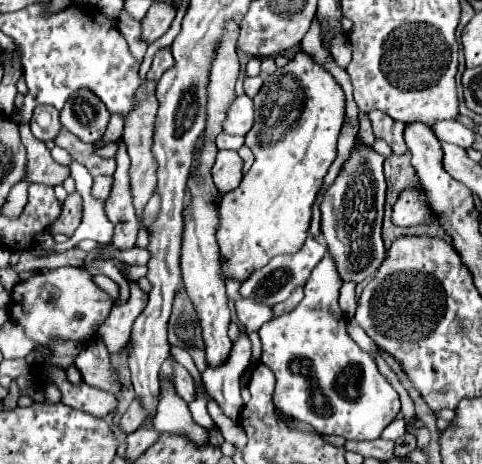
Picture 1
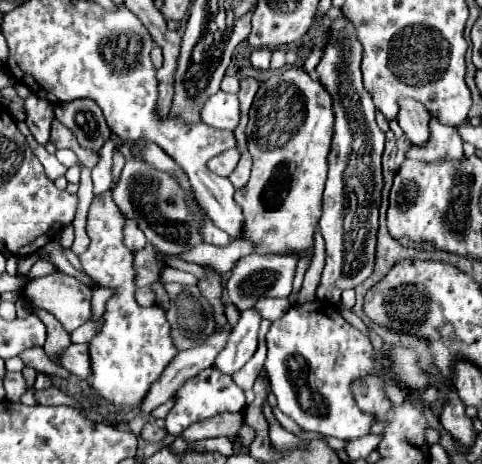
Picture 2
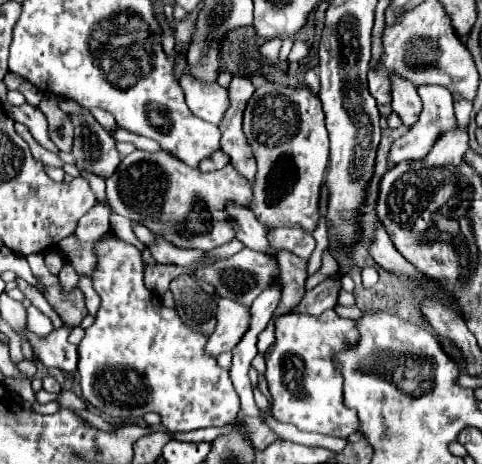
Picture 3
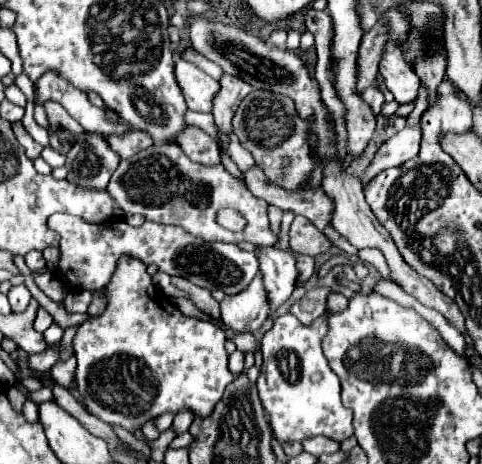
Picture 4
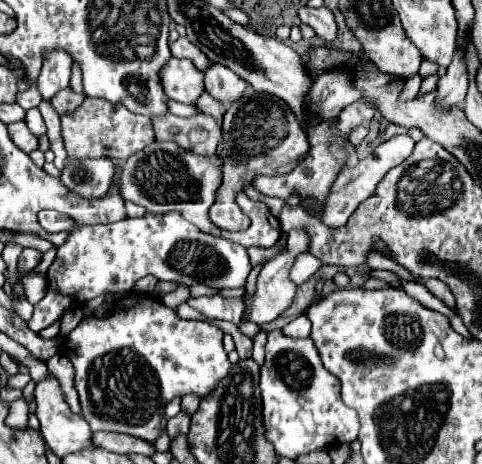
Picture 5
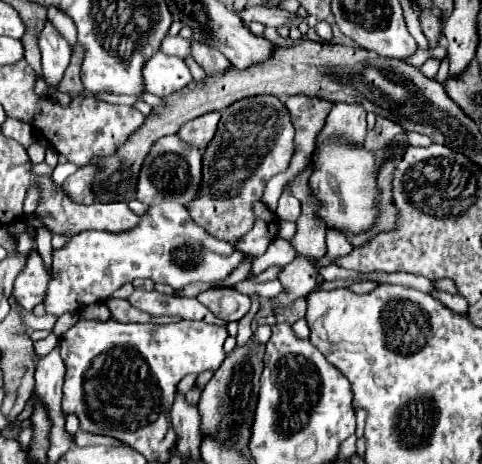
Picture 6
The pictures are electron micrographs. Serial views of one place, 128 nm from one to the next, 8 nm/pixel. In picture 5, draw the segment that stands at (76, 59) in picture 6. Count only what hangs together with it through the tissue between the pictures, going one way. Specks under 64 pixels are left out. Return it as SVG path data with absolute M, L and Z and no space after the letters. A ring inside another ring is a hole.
M66 88L66 90L58 92L50 100L50 104L60 116L64 116L68 112L76 112L76 108L82 104L82 100L84 100L84 94L76 94L76 92L72 92L72 88Z

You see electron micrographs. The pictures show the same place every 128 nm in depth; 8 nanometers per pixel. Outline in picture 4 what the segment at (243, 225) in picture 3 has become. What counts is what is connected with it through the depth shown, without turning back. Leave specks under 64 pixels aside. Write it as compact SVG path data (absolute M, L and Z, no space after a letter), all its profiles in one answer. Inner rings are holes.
M256 246L258 260L260 260L260 272L264 276L264 290L268 292L268 298L272 300L272 314L282 306L296 284L296 262L294 256L288 252L282 252L274 246L260 248ZM236 350L234 353L229 355L228 368L234 376L238 376L240 372L244 372L244 353Z

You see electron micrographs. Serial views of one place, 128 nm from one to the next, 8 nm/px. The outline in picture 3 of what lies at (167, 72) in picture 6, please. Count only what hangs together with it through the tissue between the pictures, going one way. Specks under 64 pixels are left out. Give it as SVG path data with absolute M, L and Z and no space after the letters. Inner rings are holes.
M186 72L180 78L180 86L186 94L186 104L192 110L192 114L218 126L230 104L228 90L218 84L198 82L196 78L188 76Z

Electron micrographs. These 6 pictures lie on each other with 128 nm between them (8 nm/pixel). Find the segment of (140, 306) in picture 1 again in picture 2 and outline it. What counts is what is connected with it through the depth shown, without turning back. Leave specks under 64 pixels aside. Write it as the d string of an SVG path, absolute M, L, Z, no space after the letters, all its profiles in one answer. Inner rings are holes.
M138 288L134 298L136 298L138 306L142 306L142 308L148 308L148 306L156 304L156 296L154 296L154 292L150 288Z

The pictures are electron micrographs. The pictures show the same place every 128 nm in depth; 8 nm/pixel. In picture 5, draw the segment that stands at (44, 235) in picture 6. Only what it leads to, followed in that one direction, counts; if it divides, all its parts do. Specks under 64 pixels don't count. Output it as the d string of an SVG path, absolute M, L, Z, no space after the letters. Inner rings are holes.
M31 274L23 278L22 285L28 301L36 304L36 302L40 302L44 298L44 292L46 292L46 276L44 274Z

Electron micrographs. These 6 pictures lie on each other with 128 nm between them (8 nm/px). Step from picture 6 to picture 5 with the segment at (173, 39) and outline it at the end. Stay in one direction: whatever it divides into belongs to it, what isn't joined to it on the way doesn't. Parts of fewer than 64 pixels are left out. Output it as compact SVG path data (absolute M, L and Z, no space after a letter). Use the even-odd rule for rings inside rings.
M184 36L184 38L178 38L176 42L172 42L172 44L170 44L170 52L172 52L174 58L188 58L188 60L192 60L192 62L196 64L196 68L202 70L202 72L212 66L212 62L208 60L208 56L204 56L204 54L200 52L200 48L192 46L186 36Z

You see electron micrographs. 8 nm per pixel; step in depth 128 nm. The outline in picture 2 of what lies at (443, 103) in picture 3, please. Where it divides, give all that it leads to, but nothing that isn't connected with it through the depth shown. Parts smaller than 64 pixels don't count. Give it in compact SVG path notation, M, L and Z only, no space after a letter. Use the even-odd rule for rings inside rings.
M434 118L430 120L430 140L426 146L418 148L412 146L408 152L408 158L412 160L440 160L440 158L450 158L450 160L462 160L462 140L452 126L442 126Z

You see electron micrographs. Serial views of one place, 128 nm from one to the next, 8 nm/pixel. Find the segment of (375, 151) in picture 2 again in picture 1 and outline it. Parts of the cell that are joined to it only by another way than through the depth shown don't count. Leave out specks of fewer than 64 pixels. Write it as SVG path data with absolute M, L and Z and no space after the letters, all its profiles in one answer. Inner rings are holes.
M372 148L352 150L350 160L344 162L342 172L326 190L322 200L322 236L328 244L328 254L336 260L342 280L362 282L370 278L382 264L386 248L380 236L384 216L386 182L382 174L384 158Z

